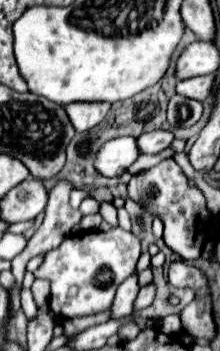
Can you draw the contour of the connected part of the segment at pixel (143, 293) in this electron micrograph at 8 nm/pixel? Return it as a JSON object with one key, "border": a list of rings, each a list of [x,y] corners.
{"border":[[[144,285],[144,287],[140,287],[138,297],[136,297],[136,311],[146,309],[148,305],[152,305],[154,295],[156,295],[156,287],[154,287],[154,285]]]}

